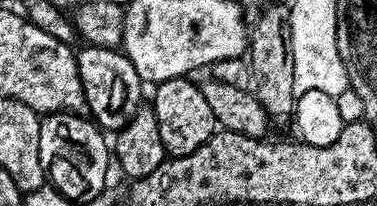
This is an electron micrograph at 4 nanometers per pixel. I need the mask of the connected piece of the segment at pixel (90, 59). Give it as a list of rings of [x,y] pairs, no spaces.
[[[87,44],[81,47],[76,50],[76,63],[78,76],[82,80],[82,92],[88,105],[87,113],[101,130],[119,132],[140,111],[140,97],[143,96],[145,87],[138,72],[134,72],[134,64],[130,64],[128,57],[119,49],[111,50]]]

